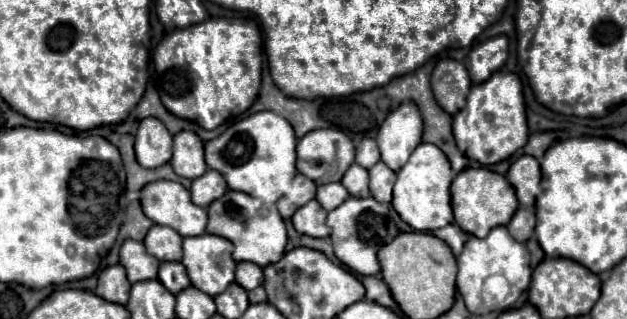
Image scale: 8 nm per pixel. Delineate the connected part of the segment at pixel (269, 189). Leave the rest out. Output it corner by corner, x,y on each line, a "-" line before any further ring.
256,112
206,142
206,162
226,178
230,190
252,194
264,202
278,202
296,176
296,142
292,124
286,118
272,112

